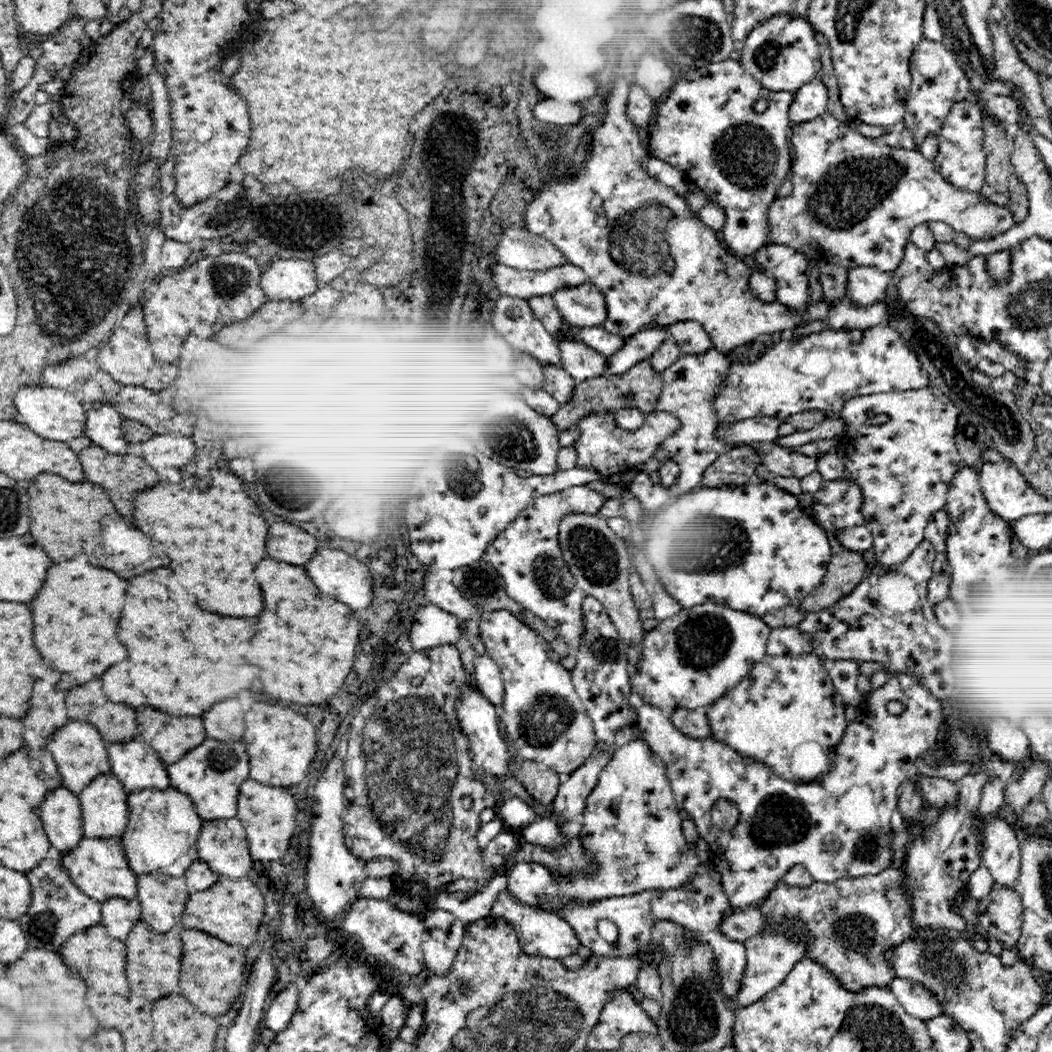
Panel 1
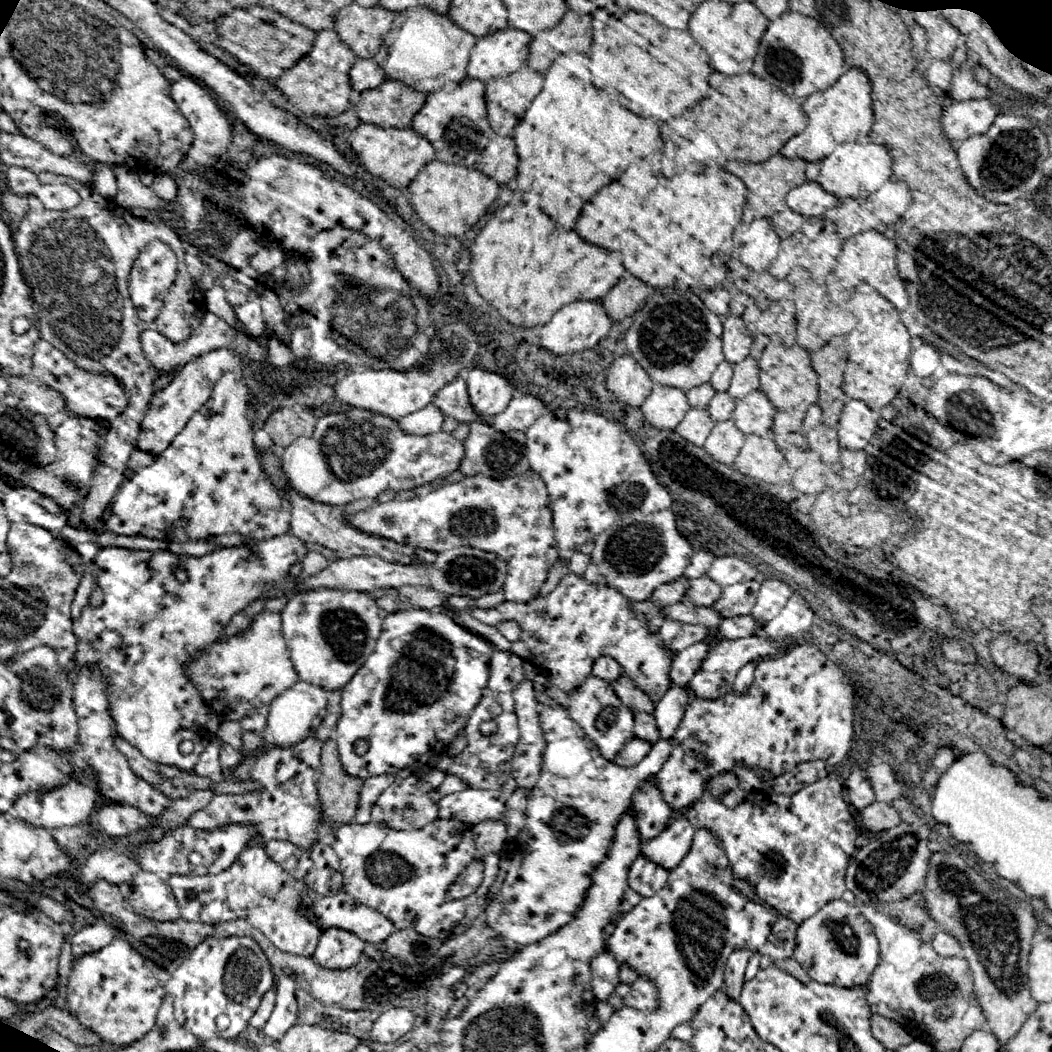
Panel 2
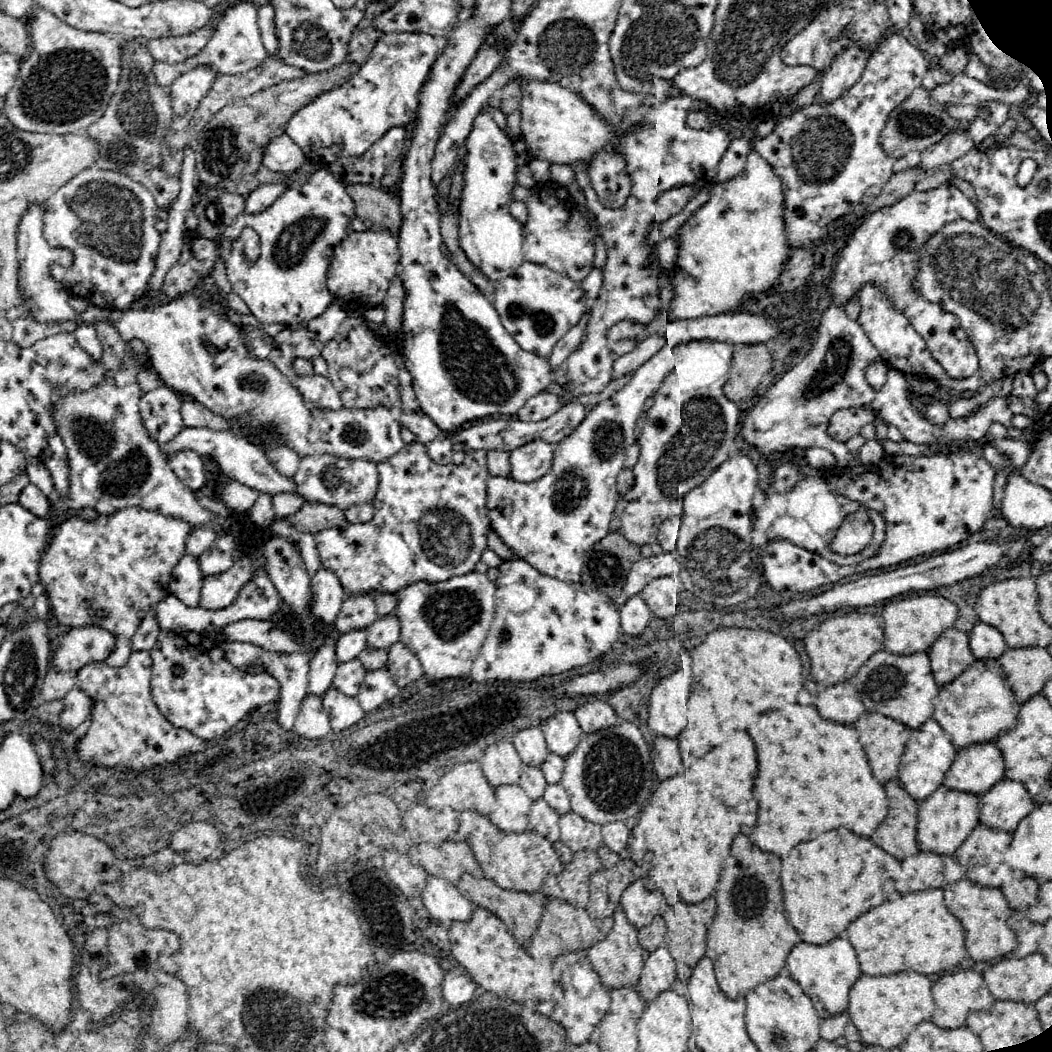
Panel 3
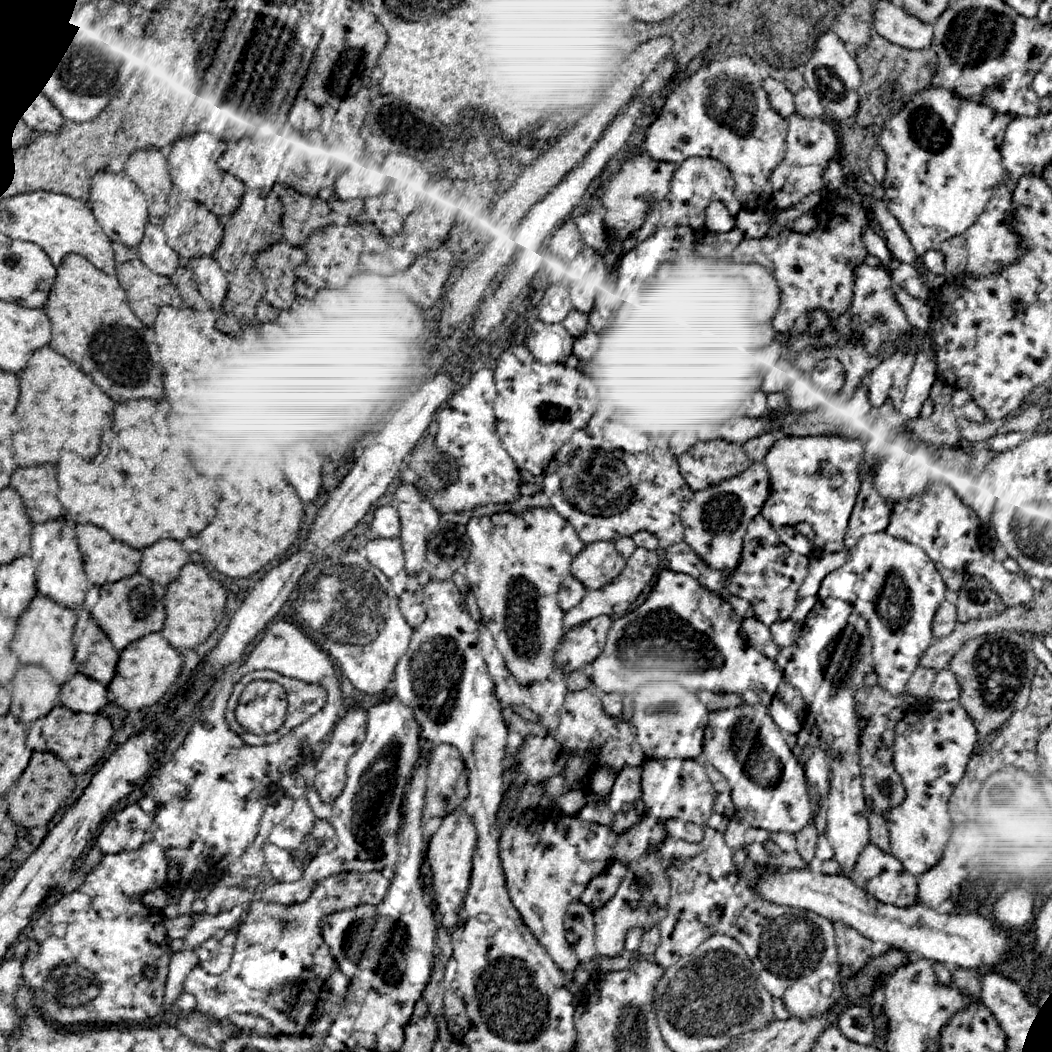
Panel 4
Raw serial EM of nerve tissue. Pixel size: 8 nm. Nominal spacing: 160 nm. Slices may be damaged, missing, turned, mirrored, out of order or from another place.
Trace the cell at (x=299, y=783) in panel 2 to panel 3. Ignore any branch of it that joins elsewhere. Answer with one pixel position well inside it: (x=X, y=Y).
(x=565, y=38)

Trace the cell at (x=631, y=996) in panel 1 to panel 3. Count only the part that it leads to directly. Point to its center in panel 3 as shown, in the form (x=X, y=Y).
(x=885, y=250)

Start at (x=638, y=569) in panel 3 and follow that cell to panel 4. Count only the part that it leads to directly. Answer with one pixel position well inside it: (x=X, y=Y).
(x=418, y=518)

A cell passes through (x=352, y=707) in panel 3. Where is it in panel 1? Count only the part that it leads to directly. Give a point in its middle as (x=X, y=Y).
(x=522, y=284)

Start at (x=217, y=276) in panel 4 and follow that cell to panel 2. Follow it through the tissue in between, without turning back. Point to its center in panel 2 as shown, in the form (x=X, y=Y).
(x=758, y=244)

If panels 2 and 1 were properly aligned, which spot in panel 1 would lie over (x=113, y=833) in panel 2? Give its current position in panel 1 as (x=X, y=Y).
(x=991, y=766)

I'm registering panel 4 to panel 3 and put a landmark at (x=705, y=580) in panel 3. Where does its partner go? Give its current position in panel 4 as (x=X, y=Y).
(x=350, y=586)

